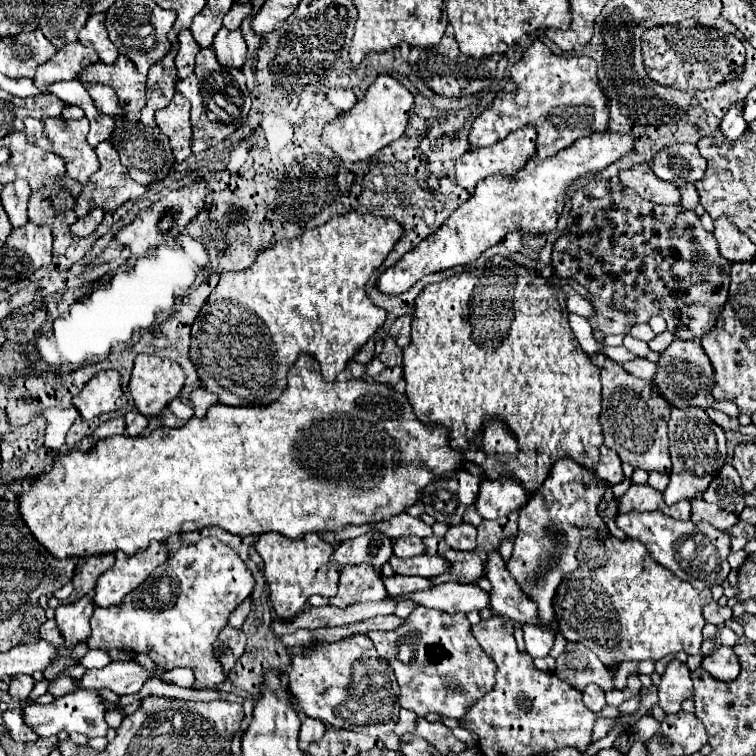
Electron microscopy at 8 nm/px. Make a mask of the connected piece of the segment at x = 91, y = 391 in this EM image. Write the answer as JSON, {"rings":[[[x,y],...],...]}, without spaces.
{"rings":[[[102,370],[90,378],[90,382],[72,398],[74,406],[84,420],[92,420],[104,412],[126,406],[126,396],[120,386],[120,374],[116,370]]]}

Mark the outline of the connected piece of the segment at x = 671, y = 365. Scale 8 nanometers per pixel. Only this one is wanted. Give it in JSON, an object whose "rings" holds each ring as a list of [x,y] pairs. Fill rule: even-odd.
{"rings":[[[674,340],[660,356],[658,360],[658,374],[654,378],[656,386],[660,388],[662,396],[676,408],[686,408],[686,406],[700,406],[708,408],[714,404],[714,396],[710,394],[710,388],[714,386],[714,370],[712,364],[702,352],[702,346],[698,342],[686,342],[686,340]],[[702,378],[708,378],[708,386],[702,386]]]}

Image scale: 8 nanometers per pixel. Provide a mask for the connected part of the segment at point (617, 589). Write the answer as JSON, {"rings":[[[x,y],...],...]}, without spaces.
{"rings":[[[594,536],[594,538],[584,538],[580,542],[580,548],[578,548],[578,568],[574,572],[570,572],[568,576],[564,576],[564,580],[560,582],[560,588],[556,590],[556,596],[552,600],[552,606],[554,606],[554,612],[556,612],[556,622],[560,626],[560,634],[568,640],[568,642],[580,642],[584,644],[588,650],[592,650],[600,660],[602,664],[620,664],[620,662],[626,662],[626,660],[660,660],[664,658],[666,654],[674,654],[674,652],[680,652],[684,650],[686,654],[698,654],[700,652],[700,646],[702,646],[702,628],[704,628],[704,618],[702,618],[702,608],[704,604],[708,604],[712,600],[712,594],[710,590],[696,590],[692,588],[688,582],[680,580],[676,574],[672,574],[668,568],[656,564],[650,556],[648,550],[644,550],[644,544],[640,544],[638,540],[632,540],[632,538],[626,538],[626,540],[618,540],[614,536]]]}

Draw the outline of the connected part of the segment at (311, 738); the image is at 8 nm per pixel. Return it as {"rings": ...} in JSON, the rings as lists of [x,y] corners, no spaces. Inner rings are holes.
{"rings":[[[306,718],[302,722],[302,730],[300,730],[300,742],[304,744],[310,744],[310,742],[316,742],[324,736],[324,730],[326,726],[320,722],[320,720],[314,720],[314,718]]]}

